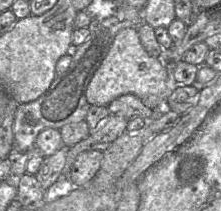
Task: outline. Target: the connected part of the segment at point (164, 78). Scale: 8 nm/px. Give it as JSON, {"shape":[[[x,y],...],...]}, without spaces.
{"shape":[[[129,27],[117,33],[111,48],[89,80],[87,102],[107,106],[121,95],[134,94],[152,110],[163,110],[174,85],[177,84],[173,84],[167,59],[150,56],[140,42],[137,28]]]}

